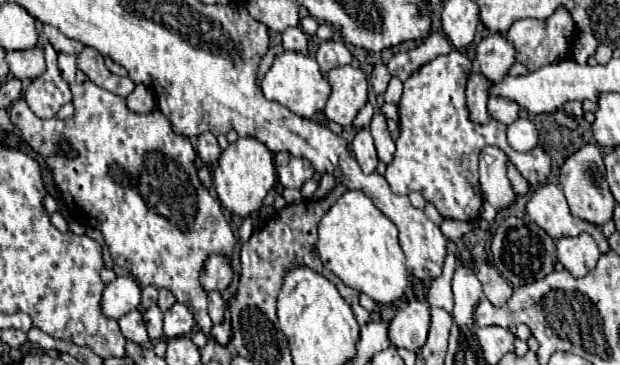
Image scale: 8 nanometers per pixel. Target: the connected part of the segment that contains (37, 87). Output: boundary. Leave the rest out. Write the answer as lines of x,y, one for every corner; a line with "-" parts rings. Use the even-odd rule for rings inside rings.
45,44
45,60
47,60
47,70
31,82
31,86
25,90
23,96
29,108
39,118
55,118
57,110
63,104
71,102
71,88
61,78
61,72
57,68
55,50
51,44

